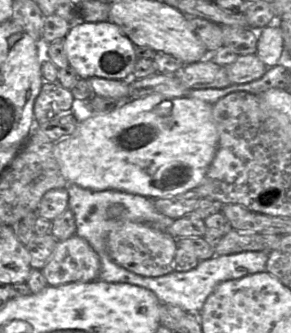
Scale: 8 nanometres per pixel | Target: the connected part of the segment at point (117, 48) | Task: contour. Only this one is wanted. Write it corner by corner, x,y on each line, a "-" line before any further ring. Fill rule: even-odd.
110,21
81,22
72,25
64,38
64,49
69,65
81,79
101,77
130,80
137,61
132,41
117,24

